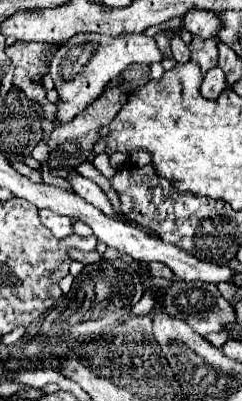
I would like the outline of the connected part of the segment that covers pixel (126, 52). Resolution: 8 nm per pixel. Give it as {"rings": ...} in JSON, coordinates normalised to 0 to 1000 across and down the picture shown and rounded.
{"rings":[[[302,87],[293,102],[269,102],[244,112],[219,152],[211,152],[211,192],[227,207],[227,222],[244,232],[244,277],[236,297],[285,302],[318,282],[335,282],[368,257],[384,257],[442,207],[475,192],[492,192],[533,162],[591,157],[624,162],[640,152],[665,152],[682,137],[657,127],[632,92],[607,87],[492,87],[492,92],[442,92],[442,87]]]}

